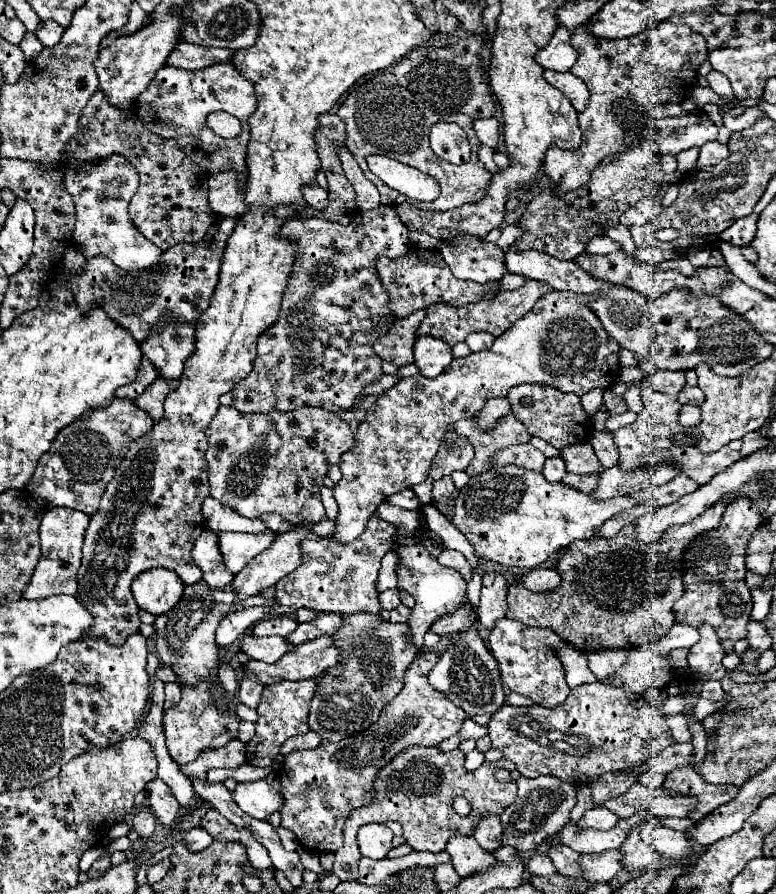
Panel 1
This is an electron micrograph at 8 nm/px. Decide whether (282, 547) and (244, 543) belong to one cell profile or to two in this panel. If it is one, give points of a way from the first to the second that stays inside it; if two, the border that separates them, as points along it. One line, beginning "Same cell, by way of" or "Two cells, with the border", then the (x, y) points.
Two cells, with the border (234, 576), (239, 574), (255, 556), (270, 548), (270, 545), (275, 542), (278, 535)

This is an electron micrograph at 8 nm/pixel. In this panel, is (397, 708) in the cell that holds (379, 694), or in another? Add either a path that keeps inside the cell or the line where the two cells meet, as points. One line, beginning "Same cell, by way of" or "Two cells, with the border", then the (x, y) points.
Two cells, with the border (346, 738), (366, 730), (378, 720), (385, 704), (403, 689), (405, 672), (411, 665), (411, 662), (415, 660), (417, 654)

